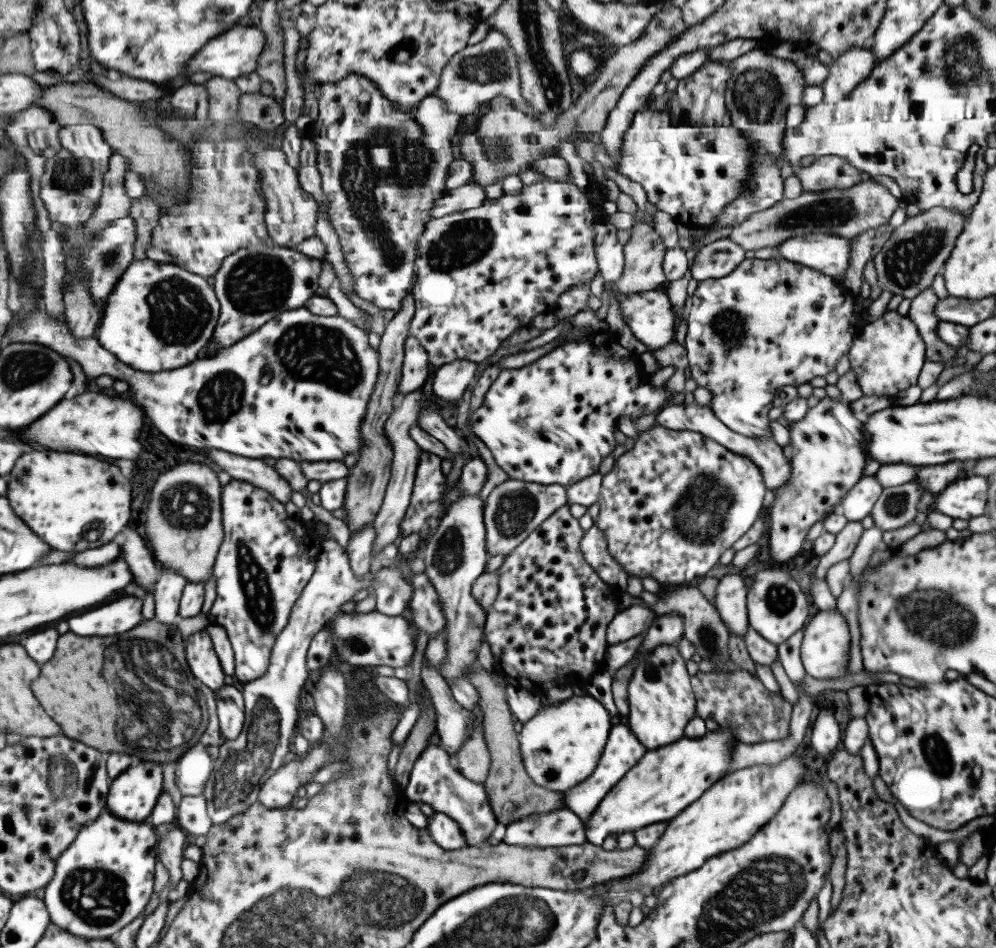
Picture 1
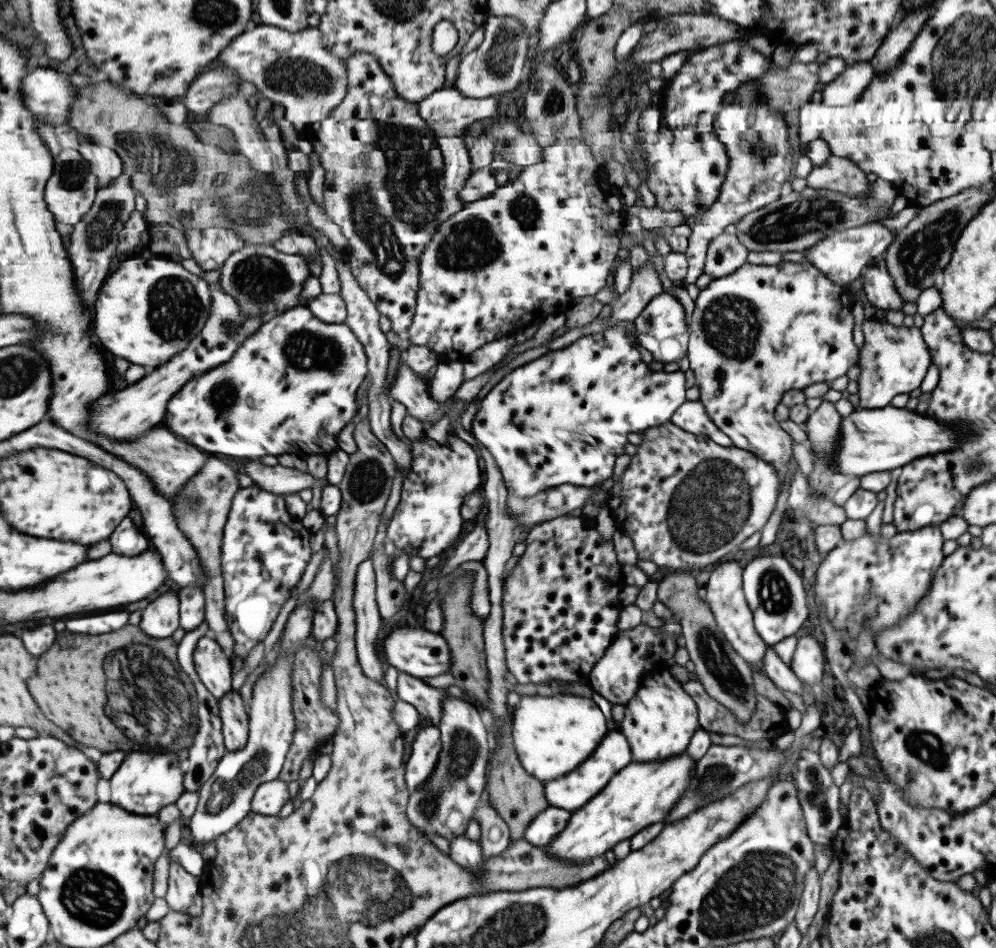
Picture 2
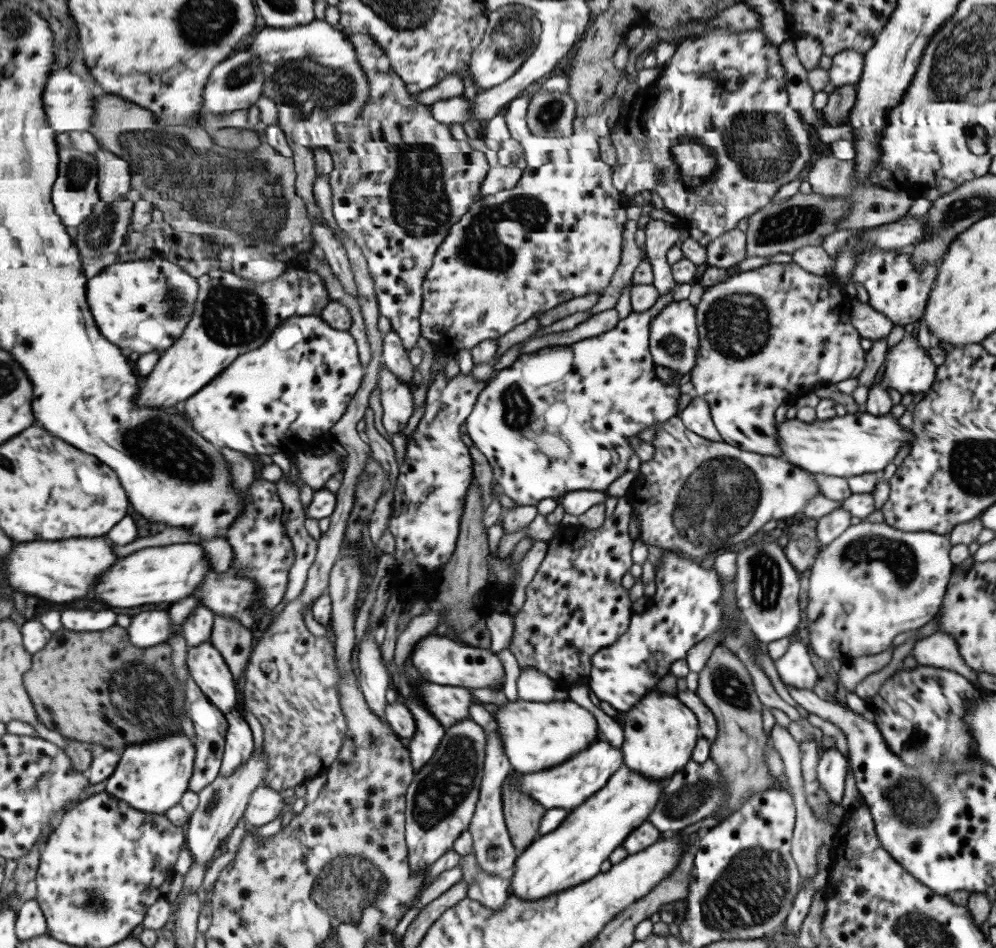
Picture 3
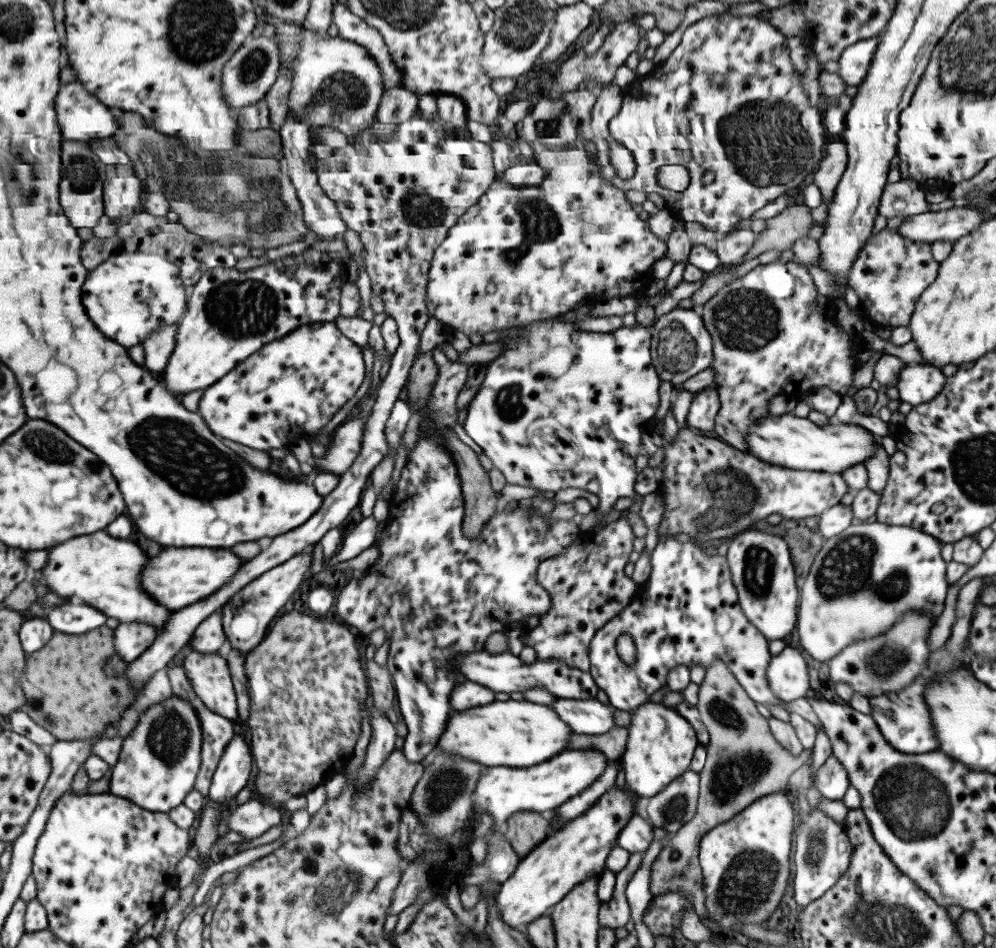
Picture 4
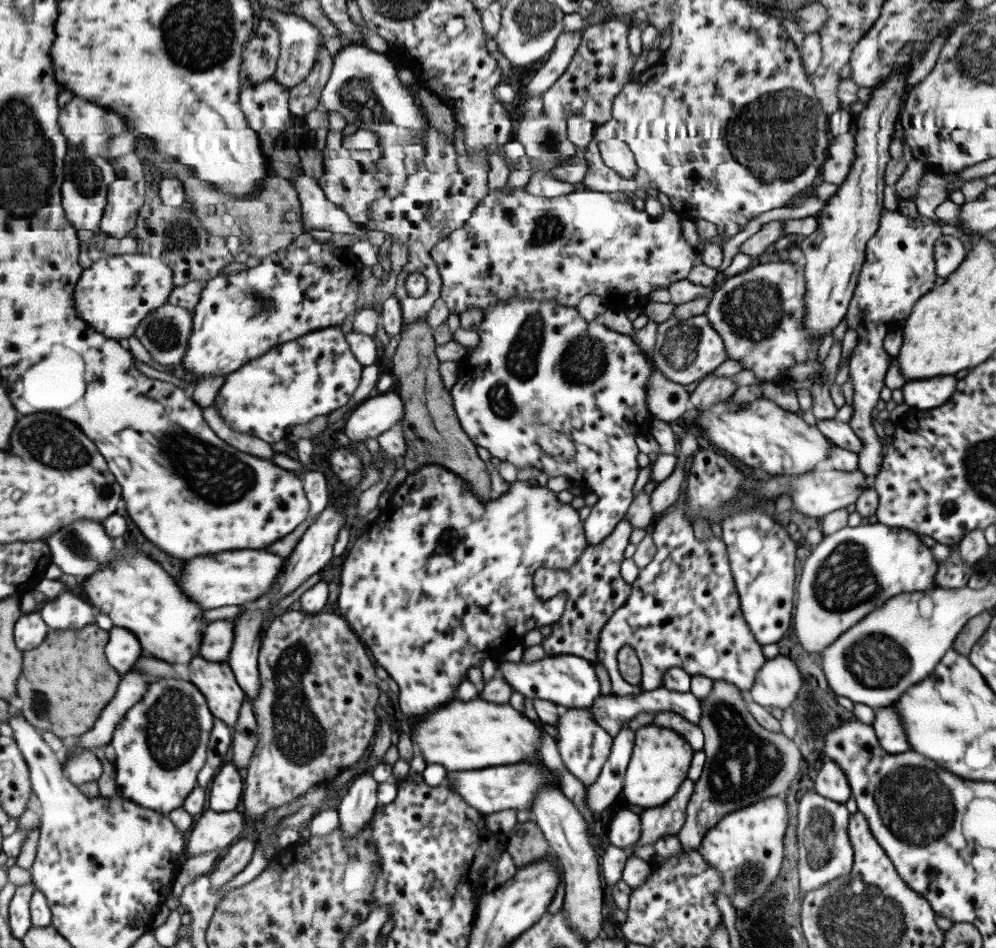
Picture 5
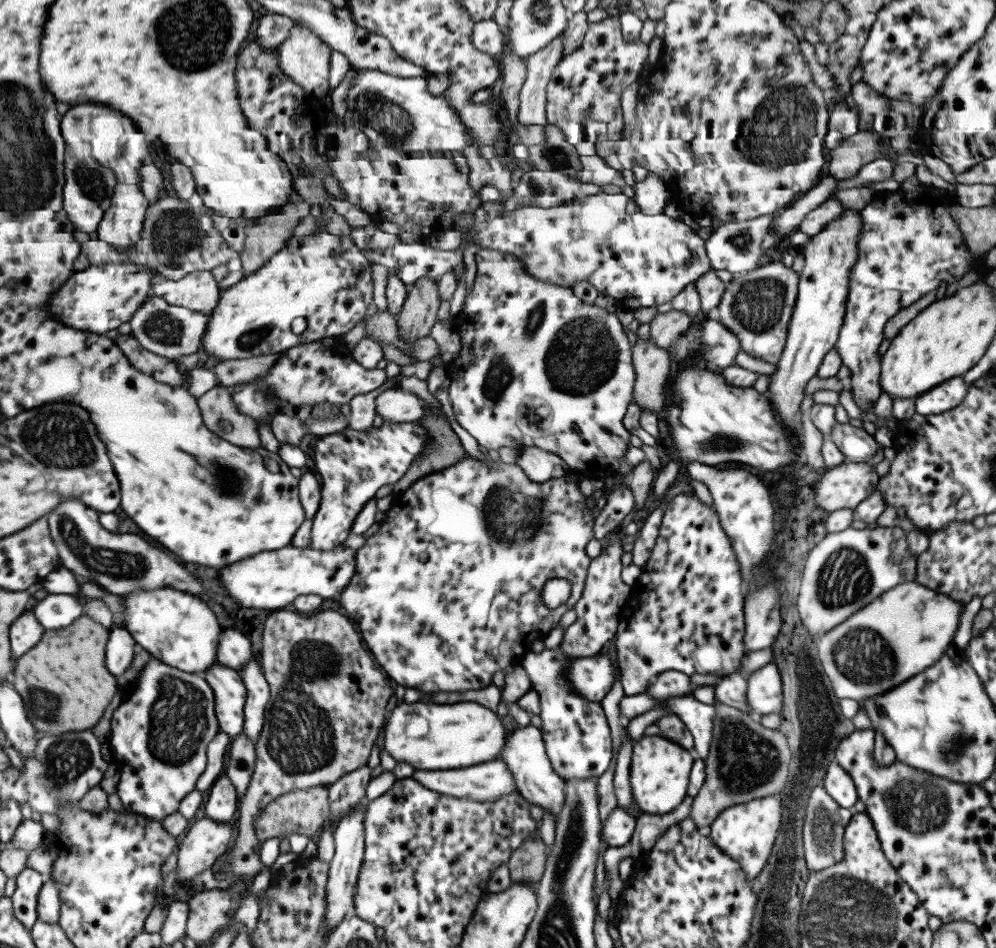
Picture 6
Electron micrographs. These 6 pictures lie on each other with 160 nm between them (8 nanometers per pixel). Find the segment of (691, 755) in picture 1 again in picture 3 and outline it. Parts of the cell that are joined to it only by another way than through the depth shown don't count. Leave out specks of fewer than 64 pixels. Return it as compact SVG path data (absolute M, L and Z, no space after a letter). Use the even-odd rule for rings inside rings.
M621 765L595 794L567 811L557 828L524 848L515 860L508 894L531 902L594 878L611 852L652 813L666 781L651 780Z

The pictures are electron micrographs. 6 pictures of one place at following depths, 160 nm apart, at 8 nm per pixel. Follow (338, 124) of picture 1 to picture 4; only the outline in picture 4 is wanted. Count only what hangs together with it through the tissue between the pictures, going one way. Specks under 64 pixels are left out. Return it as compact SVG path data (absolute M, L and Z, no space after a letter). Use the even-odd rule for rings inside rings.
M332 3L332 23L337 26L337 37L361 46L379 67L384 90L401 86L402 74L391 60L388 49L377 30L351 14L346 5ZM419 111L397 124L390 141L376 142L370 128L350 130L349 134L351 142L369 156L349 156L340 152L317 160L313 165L317 185L333 201L346 228L357 232L365 250L364 269L369 276L371 292L381 298L382 311L396 322L399 339L398 347L390 355L390 367L385 378L376 388L377 396L363 426L359 453L353 464L338 475L337 486L322 498L318 510L306 522L270 538L259 554L239 565L226 585L221 585L208 597L174 610L166 618L151 646L127 664L126 676L129 676L137 694L155 671L163 669L179 648L190 642L195 627L206 616L218 612L229 597L260 574L310 548L327 530L336 528L359 504L367 477L387 455L384 423L394 402L402 398L401 391L416 357L421 331L428 321L424 294L434 250L455 221L479 200L497 178L488 144L468 137L459 138L431 118L424 119Z

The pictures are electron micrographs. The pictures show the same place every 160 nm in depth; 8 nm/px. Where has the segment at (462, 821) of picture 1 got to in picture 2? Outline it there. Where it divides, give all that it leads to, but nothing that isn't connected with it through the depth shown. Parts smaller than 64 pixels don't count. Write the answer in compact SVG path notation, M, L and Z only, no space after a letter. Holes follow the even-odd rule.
M433 725L420 727L410 746L410 755L404 764L404 781L411 793L426 782L437 764L441 750L440 732Z

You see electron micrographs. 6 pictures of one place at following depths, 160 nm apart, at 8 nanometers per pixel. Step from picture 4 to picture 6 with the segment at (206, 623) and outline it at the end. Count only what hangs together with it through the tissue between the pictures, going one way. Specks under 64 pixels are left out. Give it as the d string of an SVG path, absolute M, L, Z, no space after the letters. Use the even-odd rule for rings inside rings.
M221 627L216 653L215 661L219 665L227 666L237 672L245 666L245 662L249 664L249 658L253 656L249 641L233 627Z

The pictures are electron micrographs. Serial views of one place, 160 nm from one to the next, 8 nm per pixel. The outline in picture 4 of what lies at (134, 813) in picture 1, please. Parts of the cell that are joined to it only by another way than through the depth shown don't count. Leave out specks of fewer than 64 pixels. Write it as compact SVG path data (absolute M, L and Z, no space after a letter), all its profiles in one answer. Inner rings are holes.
M171 694L157 704L143 710L145 714L137 722L137 726L123 738L122 747L116 763L110 766L107 773L108 792L119 798L126 798L143 810L155 813L169 812L182 804L190 790L194 789L194 780L200 765L201 729L198 715L191 703Z

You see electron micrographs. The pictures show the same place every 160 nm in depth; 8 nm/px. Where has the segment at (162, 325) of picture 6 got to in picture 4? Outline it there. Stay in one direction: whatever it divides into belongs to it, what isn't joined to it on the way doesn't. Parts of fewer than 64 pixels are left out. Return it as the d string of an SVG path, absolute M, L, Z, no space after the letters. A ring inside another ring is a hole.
M166 324L156 328L143 342L143 366L151 374L158 375L167 364L169 355L175 346L176 324Z

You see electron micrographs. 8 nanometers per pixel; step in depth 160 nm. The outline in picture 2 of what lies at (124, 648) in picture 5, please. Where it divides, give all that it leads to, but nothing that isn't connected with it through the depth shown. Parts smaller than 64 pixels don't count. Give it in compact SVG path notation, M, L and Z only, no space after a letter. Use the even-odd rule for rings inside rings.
M173 589L163 592L149 602L142 610L141 621L137 625L151 638L171 637L178 625L178 595Z

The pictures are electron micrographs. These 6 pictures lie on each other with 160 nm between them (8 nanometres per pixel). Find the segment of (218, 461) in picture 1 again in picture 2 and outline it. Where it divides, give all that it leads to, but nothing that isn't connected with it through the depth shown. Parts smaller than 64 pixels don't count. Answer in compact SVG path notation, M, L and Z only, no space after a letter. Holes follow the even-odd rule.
M242 459L243 474L247 474L253 485L261 490L266 490L275 496L284 497L286 494L295 494L303 488L310 488L312 510L320 509L320 494L322 488L327 485L324 478L314 478L306 471L299 471L281 465L266 466L259 461Z

